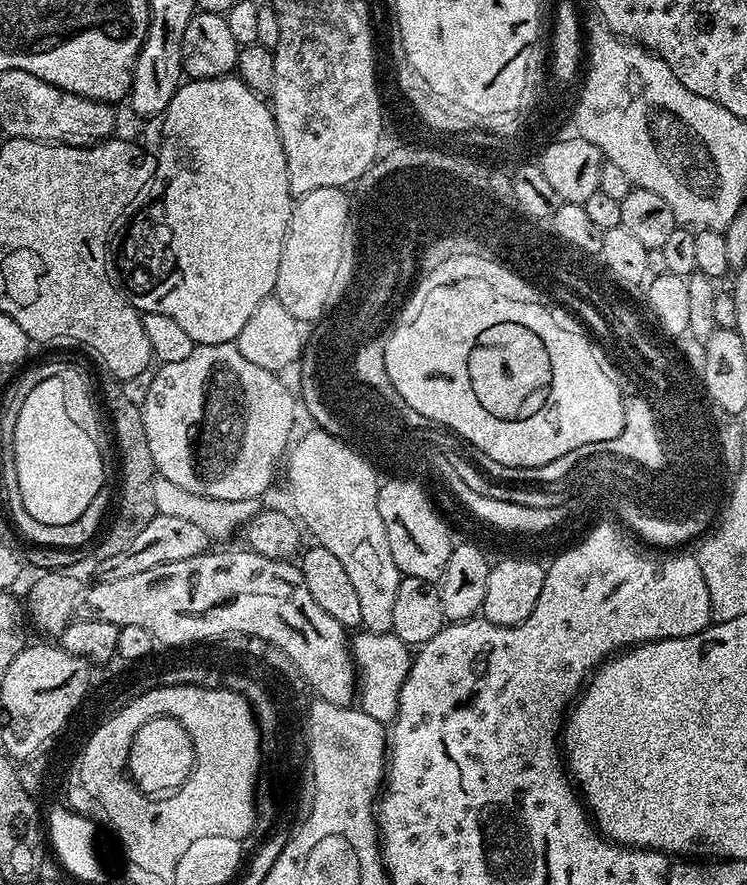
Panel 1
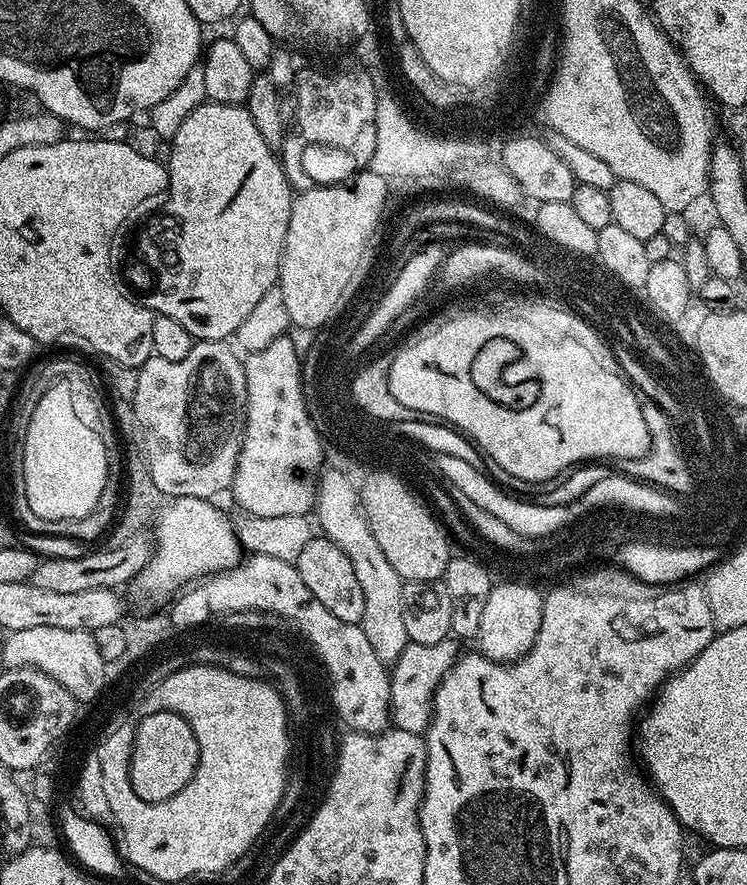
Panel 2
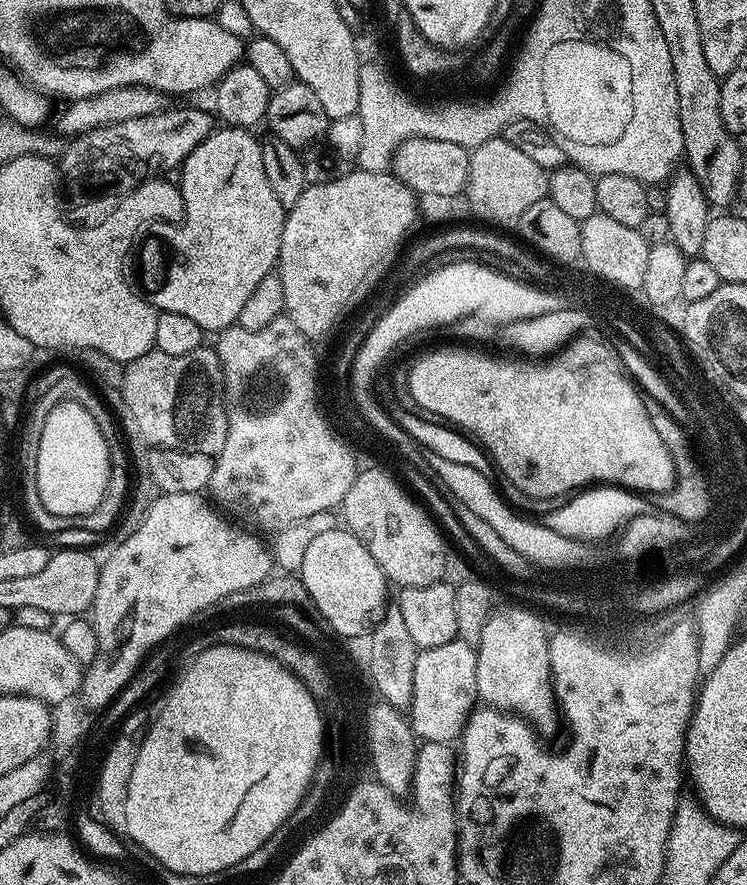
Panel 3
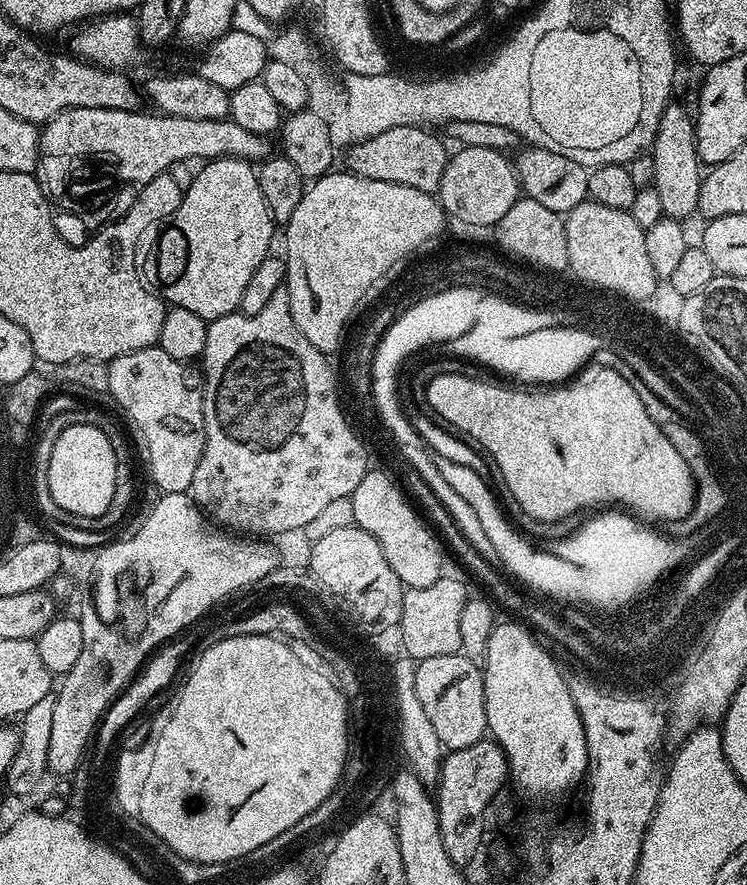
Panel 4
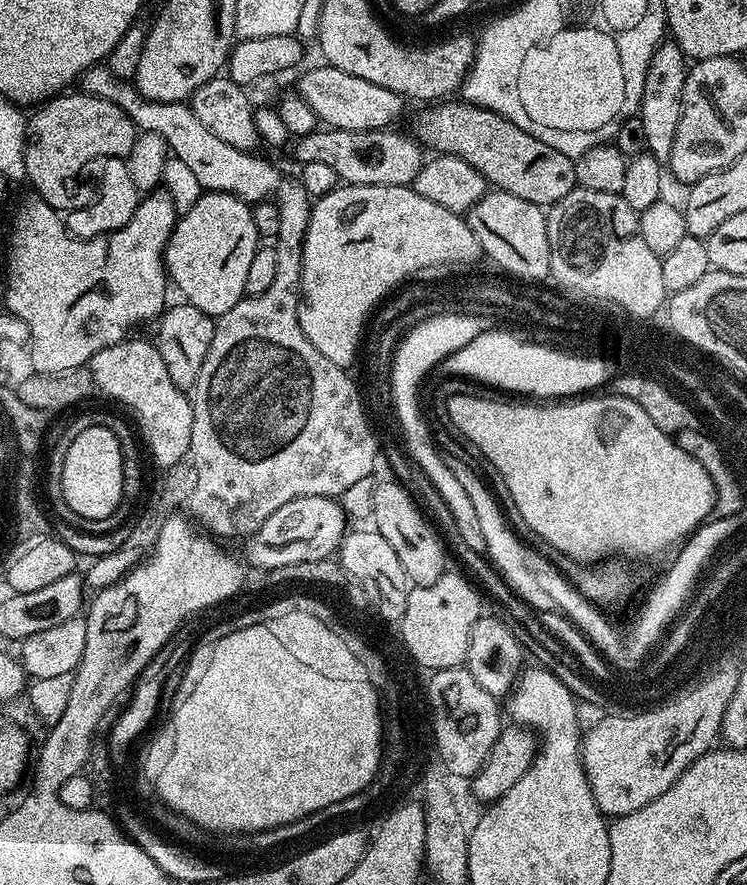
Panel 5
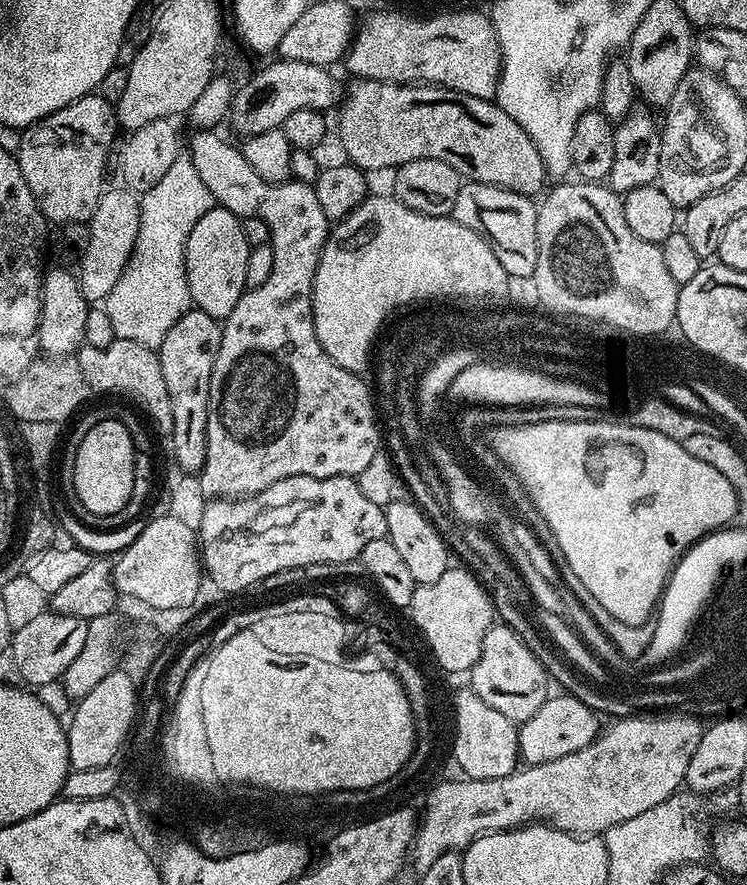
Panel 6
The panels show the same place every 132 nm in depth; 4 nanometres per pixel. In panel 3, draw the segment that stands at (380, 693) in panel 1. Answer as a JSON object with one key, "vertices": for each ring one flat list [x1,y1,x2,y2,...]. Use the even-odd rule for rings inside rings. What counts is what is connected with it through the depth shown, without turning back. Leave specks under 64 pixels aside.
{"vertices":[[459,638,446,642,446,646,417,651,410,723,421,741,451,745,463,732,465,721,478,704,476,653,473,645]]}

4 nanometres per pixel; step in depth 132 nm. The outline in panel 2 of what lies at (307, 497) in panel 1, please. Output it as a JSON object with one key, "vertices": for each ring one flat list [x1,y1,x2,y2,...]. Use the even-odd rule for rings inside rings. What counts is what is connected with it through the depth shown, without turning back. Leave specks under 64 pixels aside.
{"vertices":[[330,470,327,472,323,471,321,473,321,476,319,477,318,483,317,483,317,503,316,503,316,515,318,514,320,518,320,524,318,520,318,528,320,531,320,528,325,537,327,539,333,540,335,544,338,545,340,549,343,550,343,552,346,554,346,558,350,558,350,564,354,566,354,574,358,577,358,584,362,586,362,598,366,598,366,610,362,610,362,618,360,619,360,629,364,631,366,634,367,640,370,641,370,646,374,650,374,654,378,654,378,658,384,663,385,666,391,666,395,664,396,659,402,654,402,650,406,650,406,646,409,644,409,638,406,634,406,621,402,619,402,606,404,605,404,586,405,586,405,580,401,578,399,574,394,570,394,566,390,566,390,562,386,562,386,554,382,554,382,546,378,546,378,538,374,538,374,534,370,530,370,526,368,525,368,519,364,516,363,508,360,506,360,497,359,497,359,491,357,490,357,487,351,482,338,470]]}

